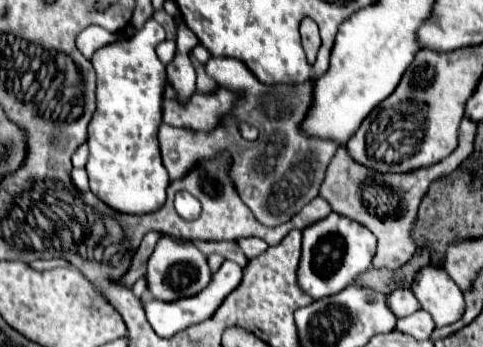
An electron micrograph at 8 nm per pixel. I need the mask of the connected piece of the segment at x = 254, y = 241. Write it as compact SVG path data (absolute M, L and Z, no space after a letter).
M249 236L249 238L241 238L241 240L237 240L237 244L241 246L241 250L243 250L243 254L251 260L251 258L257 258L259 254L263 254L267 248L269 248L269 244L265 242L265 240L261 240L261 238L257 238L257 236Z

